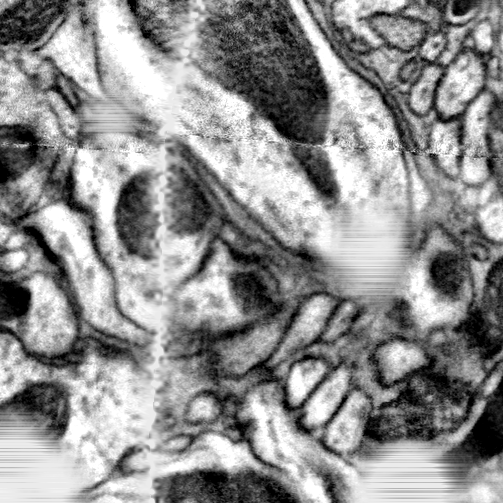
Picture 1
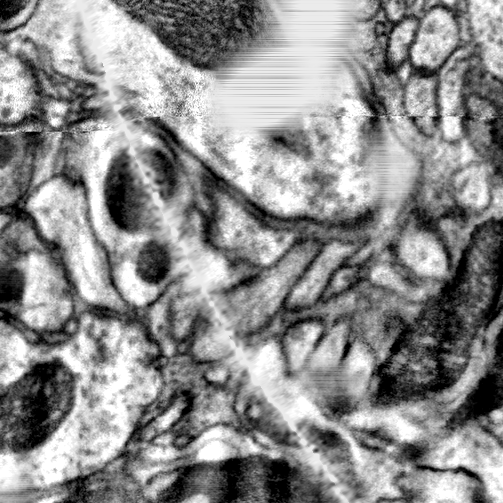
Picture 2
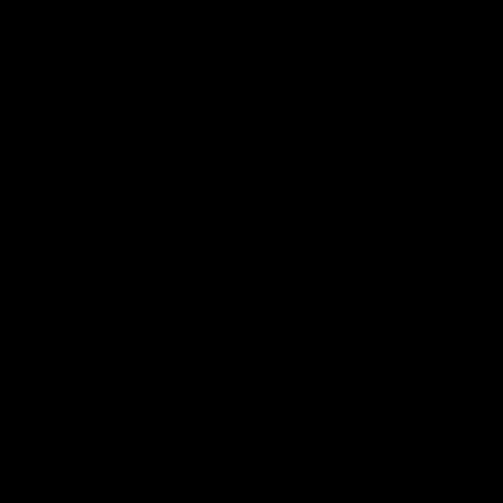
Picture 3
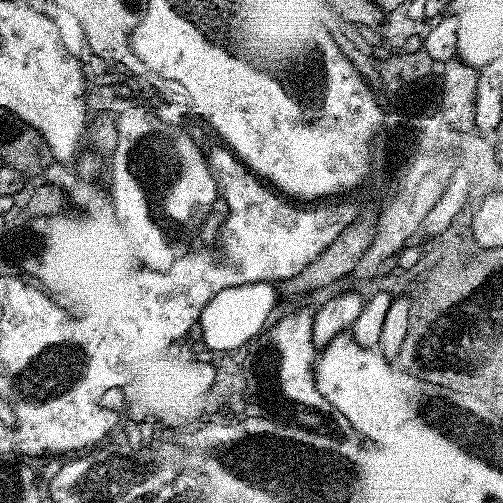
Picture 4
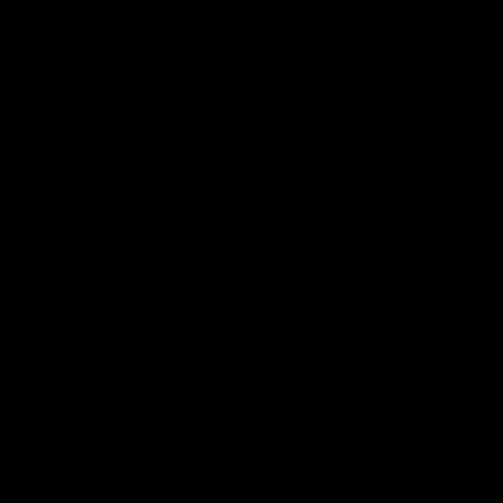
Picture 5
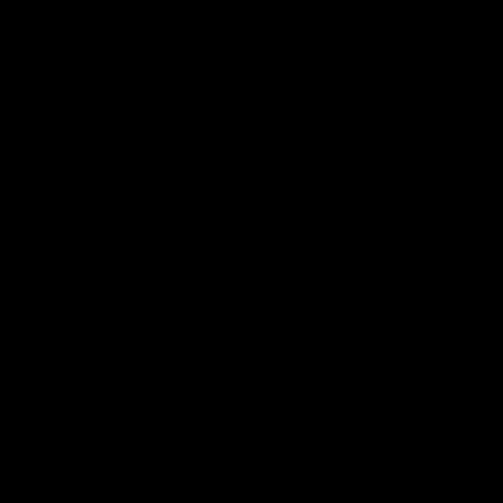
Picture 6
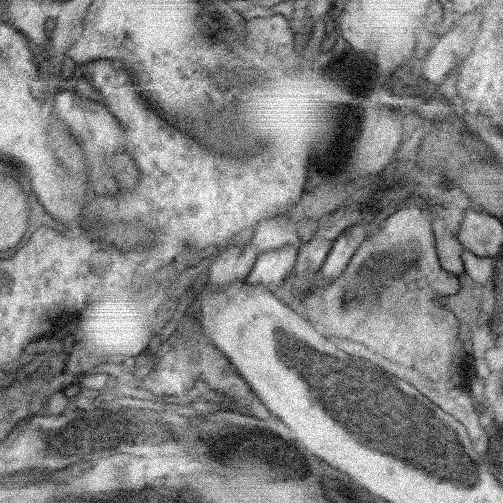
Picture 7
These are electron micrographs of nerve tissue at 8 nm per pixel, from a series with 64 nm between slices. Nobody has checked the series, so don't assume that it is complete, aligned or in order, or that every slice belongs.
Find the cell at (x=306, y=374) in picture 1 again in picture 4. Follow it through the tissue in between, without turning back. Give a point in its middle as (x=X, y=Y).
(x=339, y=314)

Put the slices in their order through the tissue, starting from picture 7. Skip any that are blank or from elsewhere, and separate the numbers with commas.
7, 4, 2, 1

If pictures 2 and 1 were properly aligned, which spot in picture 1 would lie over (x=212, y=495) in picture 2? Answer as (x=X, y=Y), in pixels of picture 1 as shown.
(x=201, y=500)

